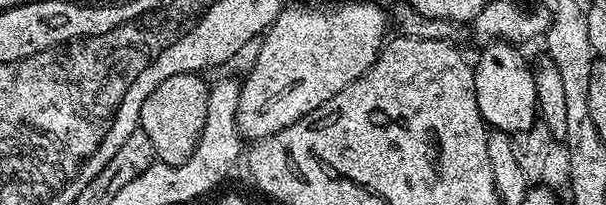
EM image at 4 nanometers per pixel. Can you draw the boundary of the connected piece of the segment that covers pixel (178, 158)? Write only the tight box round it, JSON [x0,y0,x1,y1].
[140,73,210,165]

